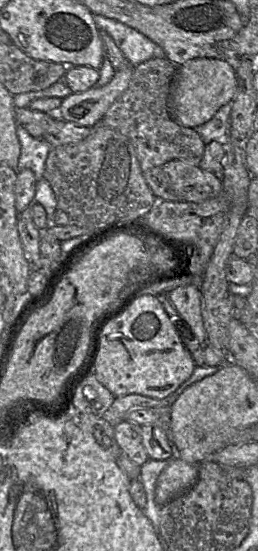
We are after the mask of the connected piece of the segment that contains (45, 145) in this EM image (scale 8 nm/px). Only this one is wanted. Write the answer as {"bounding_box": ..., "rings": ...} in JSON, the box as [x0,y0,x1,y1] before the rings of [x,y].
{"bounding_box":[17,125,52,181],"rings":[[[21,125],[17,126],[17,136],[20,142],[17,170],[32,170],[38,181],[43,178],[45,161],[52,146],[43,138],[31,136]]]}

